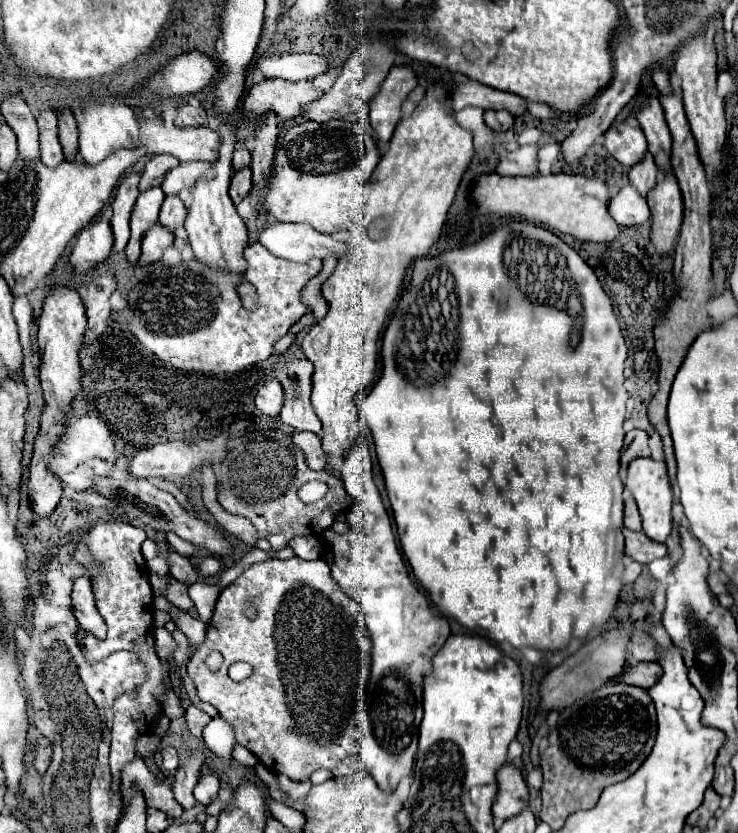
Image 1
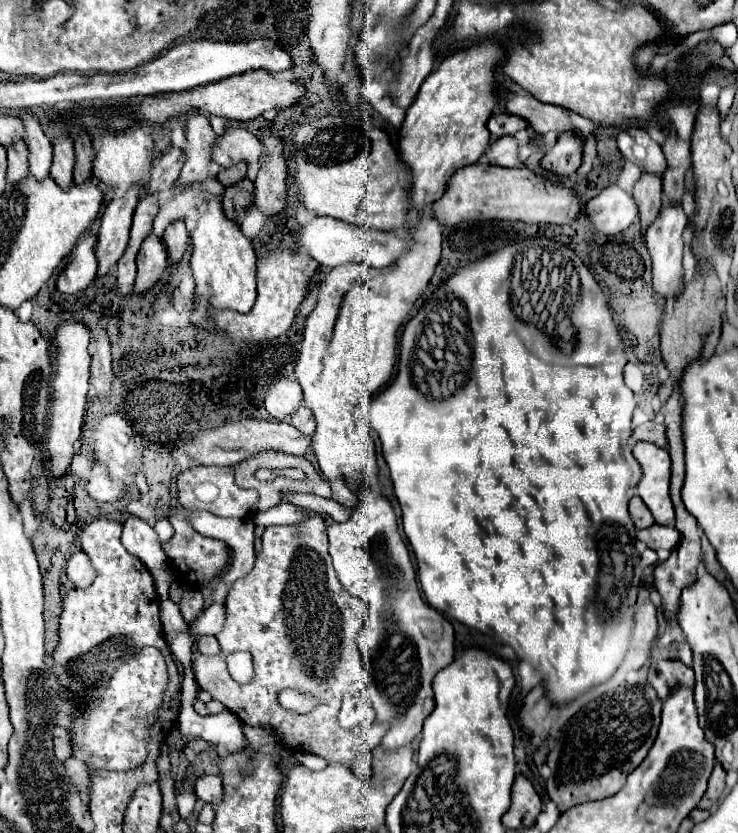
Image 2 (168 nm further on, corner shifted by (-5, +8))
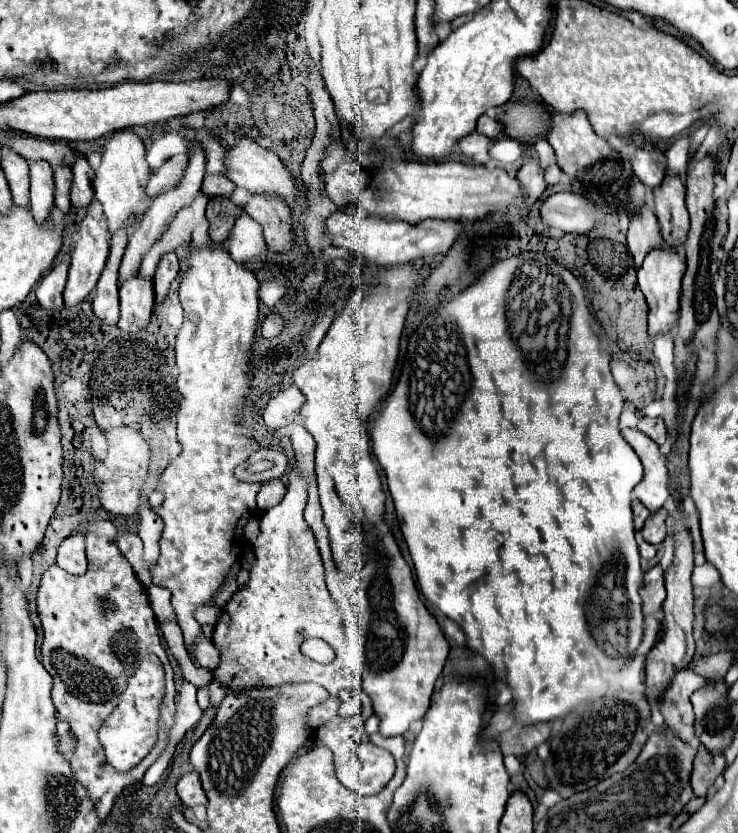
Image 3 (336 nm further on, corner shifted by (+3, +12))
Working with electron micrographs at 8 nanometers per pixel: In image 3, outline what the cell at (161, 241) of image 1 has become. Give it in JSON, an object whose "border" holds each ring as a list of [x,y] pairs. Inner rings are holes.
{"border":[[[137,274],[119,288],[119,302],[121,318],[117,328],[129,334],[141,332],[147,328],[153,312],[153,284],[149,280],[141,280]]]}

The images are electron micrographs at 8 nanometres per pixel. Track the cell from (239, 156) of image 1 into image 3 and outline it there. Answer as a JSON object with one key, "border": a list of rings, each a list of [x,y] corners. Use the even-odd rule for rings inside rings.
{"border":[[[205,176],[203,186],[201,186],[201,192],[207,198],[215,198],[215,196],[229,198],[233,190],[235,190],[235,184],[227,176]]]}

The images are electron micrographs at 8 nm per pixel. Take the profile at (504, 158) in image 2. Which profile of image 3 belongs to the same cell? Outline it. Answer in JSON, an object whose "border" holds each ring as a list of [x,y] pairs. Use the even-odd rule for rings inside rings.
{"border":[[[471,132],[471,136],[465,136],[463,140],[459,140],[457,148],[469,160],[473,160],[477,164],[487,164],[489,162],[489,152],[487,152],[489,144],[491,144],[489,138],[485,138],[483,134]]]}

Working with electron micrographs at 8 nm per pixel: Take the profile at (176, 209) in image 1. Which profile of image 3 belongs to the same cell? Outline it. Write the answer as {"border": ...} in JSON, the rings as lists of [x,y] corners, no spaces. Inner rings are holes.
{"border":[[[165,254],[159,262],[159,268],[157,268],[157,274],[155,274],[155,280],[153,280],[153,284],[155,284],[155,302],[159,300],[159,304],[161,304],[167,298],[169,288],[175,282],[177,274],[179,274],[179,262],[177,262],[175,254]]]}

